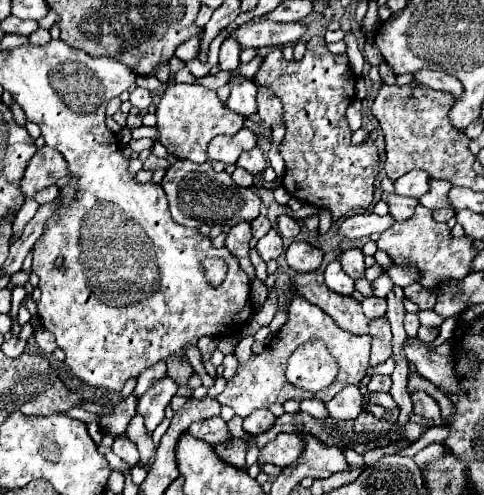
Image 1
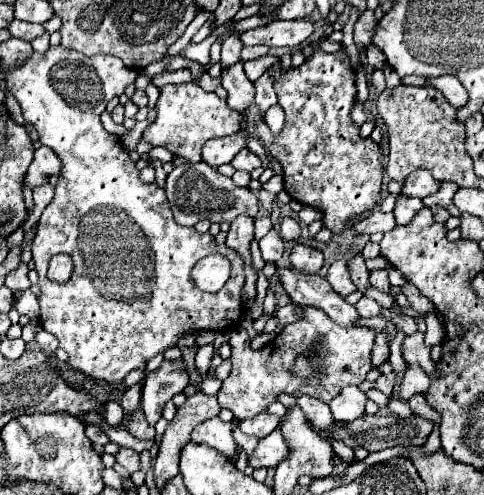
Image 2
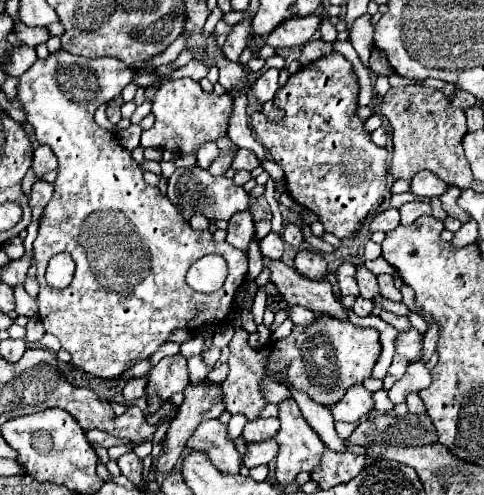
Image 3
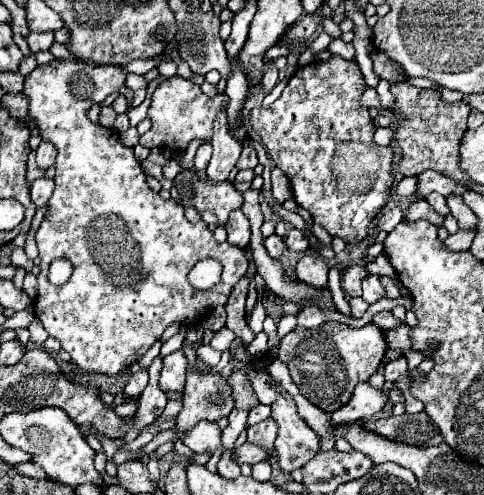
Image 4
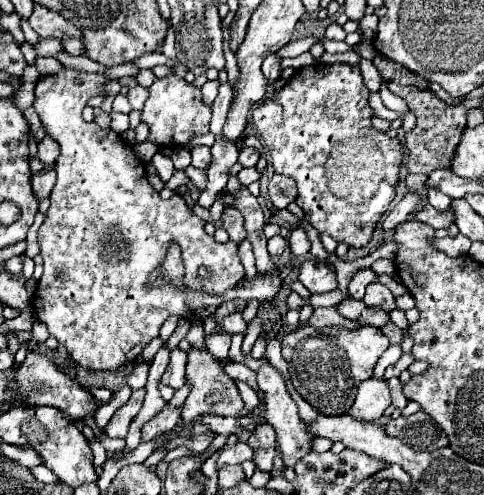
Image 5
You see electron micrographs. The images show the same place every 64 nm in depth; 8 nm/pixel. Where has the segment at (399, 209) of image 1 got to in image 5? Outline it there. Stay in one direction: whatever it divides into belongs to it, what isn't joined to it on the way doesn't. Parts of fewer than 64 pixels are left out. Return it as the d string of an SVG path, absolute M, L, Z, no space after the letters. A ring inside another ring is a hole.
M424 204L418 212L412 214L414 220L422 220L426 224L430 224L432 228L448 228L454 222L454 212L446 210L446 212L438 212L434 210L430 204Z

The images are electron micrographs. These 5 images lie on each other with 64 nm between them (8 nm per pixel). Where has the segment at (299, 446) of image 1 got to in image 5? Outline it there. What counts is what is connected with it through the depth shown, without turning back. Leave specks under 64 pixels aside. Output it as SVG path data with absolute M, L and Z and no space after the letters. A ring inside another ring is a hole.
M238 442L236 446L222 450L222 454L218 458L218 468L224 464L242 464L246 460L252 460L252 456L254 456L252 448L246 442Z

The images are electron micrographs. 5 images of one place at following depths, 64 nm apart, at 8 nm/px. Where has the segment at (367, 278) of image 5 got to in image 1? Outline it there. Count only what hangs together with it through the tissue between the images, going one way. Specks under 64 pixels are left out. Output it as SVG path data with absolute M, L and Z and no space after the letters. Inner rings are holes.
M330 262L324 270L324 282L330 290L340 292L344 296L354 292L354 280L342 270L342 266L338 262Z

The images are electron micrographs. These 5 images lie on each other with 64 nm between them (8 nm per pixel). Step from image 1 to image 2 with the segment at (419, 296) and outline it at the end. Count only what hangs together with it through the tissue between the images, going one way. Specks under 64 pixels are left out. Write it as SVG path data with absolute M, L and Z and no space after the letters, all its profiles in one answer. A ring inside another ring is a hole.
M407 282L401 287L401 291L409 300L412 308L421 315L434 312L435 309L431 301L423 296L413 284Z

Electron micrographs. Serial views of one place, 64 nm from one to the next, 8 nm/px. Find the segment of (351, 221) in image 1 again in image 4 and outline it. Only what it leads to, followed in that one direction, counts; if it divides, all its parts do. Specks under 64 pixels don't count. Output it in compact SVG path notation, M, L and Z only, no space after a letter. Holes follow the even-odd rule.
M390 208L386 210L380 218L378 218L378 230L384 230L384 232L390 232L396 228L396 224L400 224L404 220L404 212L400 208Z

